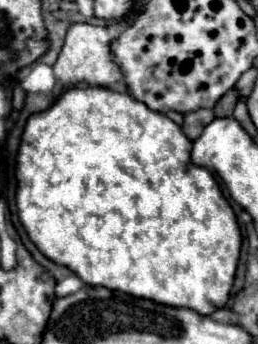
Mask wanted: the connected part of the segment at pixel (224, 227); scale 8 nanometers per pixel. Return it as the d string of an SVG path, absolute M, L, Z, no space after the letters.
M94 86L70 88L46 112L30 116L26 130L22 134L18 168L16 168L16 178L18 178L16 202L18 202L20 222L24 224L30 240L46 258L62 266L68 266L76 276L80 276L90 286L104 286L108 290L118 290L134 298L152 300L156 304L164 304L172 308L190 308L202 316L210 316L212 312L216 312L216 308L222 308L230 298L230 290L234 286L234 276L238 268L240 248L242 248L242 232L232 206L222 194L218 180L206 168L194 166L190 162L190 150L192 150L192 142L184 136L184 132L176 122L172 122L160 112L146 108L142 102L130 98L128 94L106 90L106 88L94 88Z

